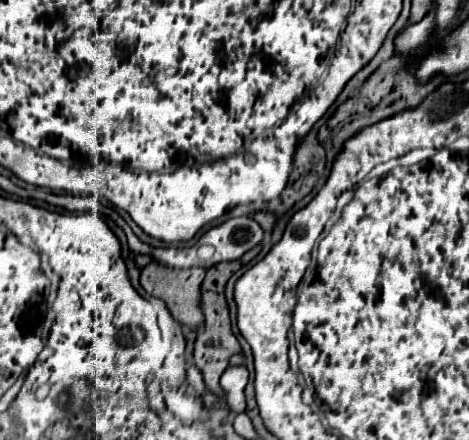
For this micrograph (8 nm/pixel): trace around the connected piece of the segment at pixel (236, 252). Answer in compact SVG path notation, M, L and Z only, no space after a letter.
M252 217L228 219L226 223L206 231L200 237L200 243L208 243L216 249L214 257L208 265L216 265L220 261L240 259L246 251L254 249L264 239L262 227Z

